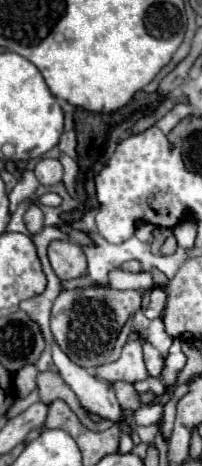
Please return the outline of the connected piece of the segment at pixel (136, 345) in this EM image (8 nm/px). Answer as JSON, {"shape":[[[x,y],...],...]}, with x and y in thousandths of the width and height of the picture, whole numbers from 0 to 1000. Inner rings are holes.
{"shape":[[[653,715],[604,749],[604,762],[564,779],[515,779],[465,792],[465,807],[505,818],[614,818],[614,822],[673,822],[713,818],[733,809],[713,770],[703,770],[703,736],[683,732],[683,719]]]}

